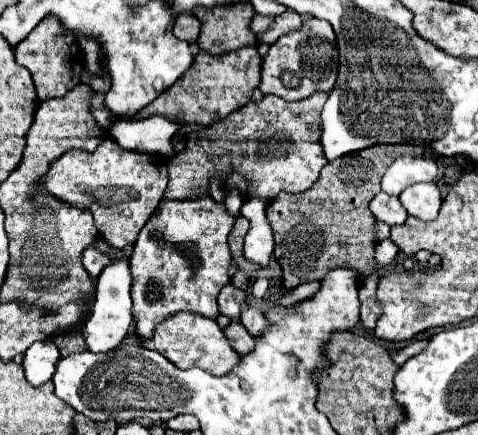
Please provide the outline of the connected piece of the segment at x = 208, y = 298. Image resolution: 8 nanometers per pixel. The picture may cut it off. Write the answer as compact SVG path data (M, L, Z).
M210 193L184 201L170 199L158 205L142 227L130 255L136 335L142 339L152 337L156 325L178 311L194 311L208 319L218 317L216 297L230 281L228 269L232 255L228 249L228 233L234 221L226 205L216 203Z

